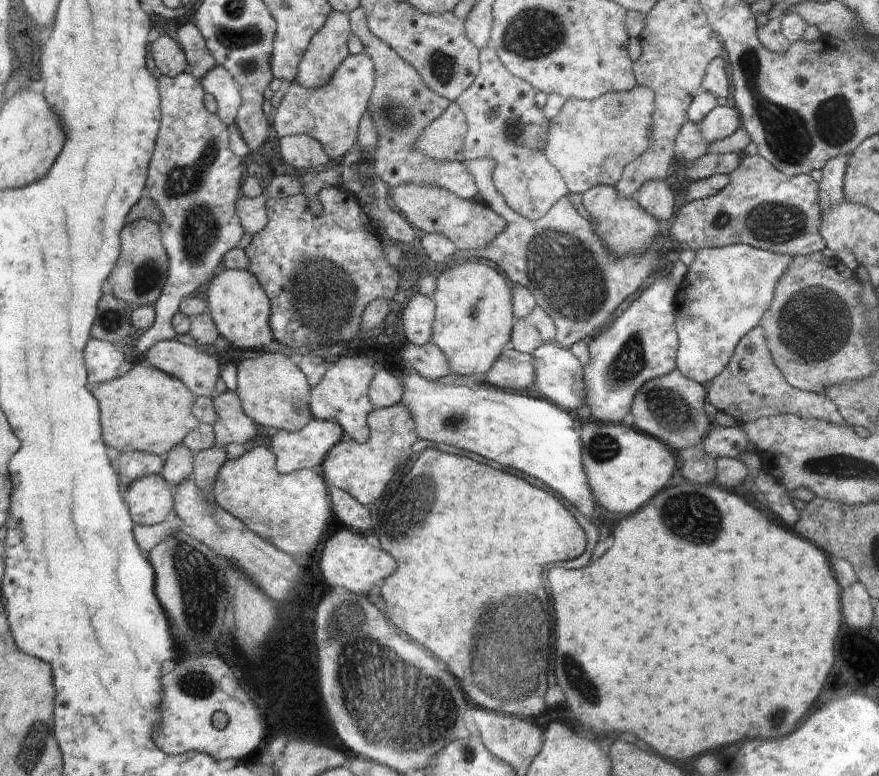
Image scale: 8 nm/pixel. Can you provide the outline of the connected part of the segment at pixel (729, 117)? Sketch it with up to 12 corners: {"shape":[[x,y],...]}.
{"shape":[[716,105],[699,125],[710,144],[741,126],[736,107]]}

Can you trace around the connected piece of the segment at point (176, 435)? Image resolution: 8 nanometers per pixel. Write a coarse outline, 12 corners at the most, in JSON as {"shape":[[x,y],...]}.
{"shape":[[141,360],[94,396],[104,440],[170,455],[201,424],[188,384]]}

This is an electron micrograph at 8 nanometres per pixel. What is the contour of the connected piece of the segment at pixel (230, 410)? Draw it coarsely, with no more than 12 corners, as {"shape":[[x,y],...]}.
{"shape":[[228,390],[214,402],[217,446],[244,444],[256,436],[239,393]]}

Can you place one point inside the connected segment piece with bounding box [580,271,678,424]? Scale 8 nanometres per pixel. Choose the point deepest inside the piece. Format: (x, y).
(641, 345)

